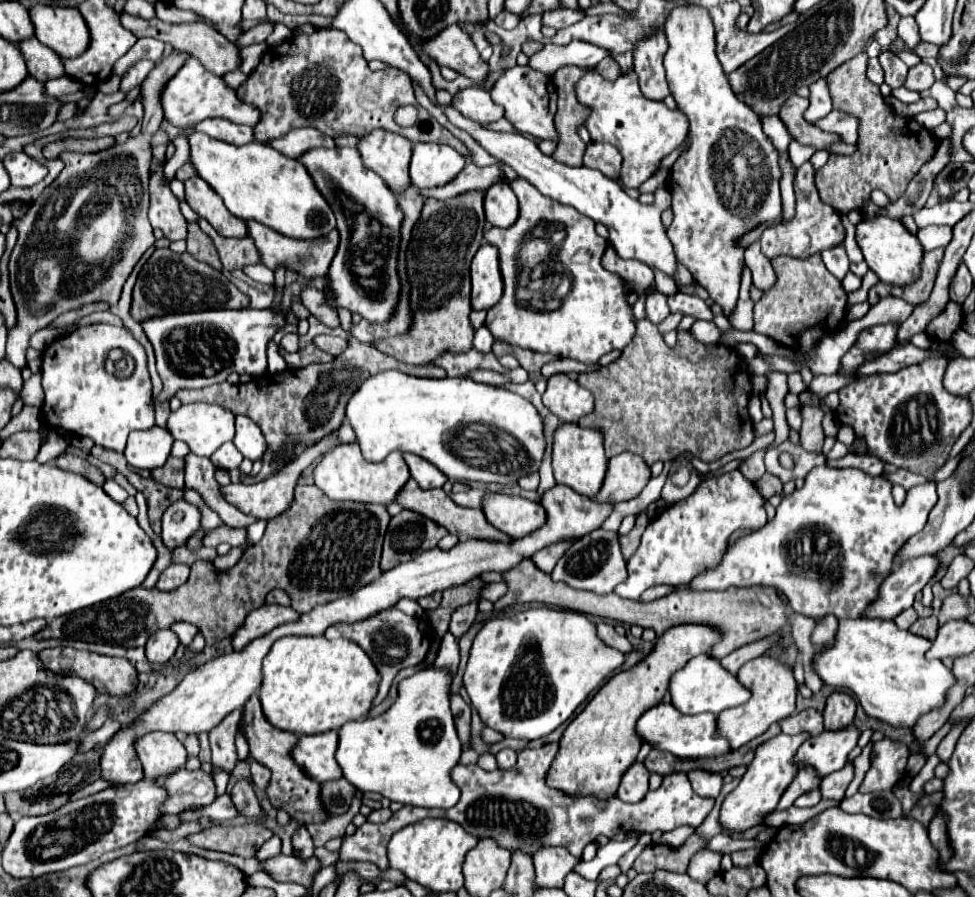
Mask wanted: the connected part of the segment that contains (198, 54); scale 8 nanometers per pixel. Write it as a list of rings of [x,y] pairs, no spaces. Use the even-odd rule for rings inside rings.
[[[122,13],[120,15],[120,21],[122,21],[122,27],[126,27],[128,31],[132,31],[136,37],[154,37],[154,39],[160,39],[164,43],[170,43],[174,49],[178,51],[188,51],[192,57],[200,59],[202,65],[216,73],[218,77],[224,77],[226,73],[230,71],[236,71],[240,69],[240,49],[226,41],[226,37],[222,37],[212,25],[208,23],[180,23],[180,25],[172,25],[172,23],[164,23],[160,19],[140,19],[140,17],[134,17],[134,15],[128,15],[128,13]]]

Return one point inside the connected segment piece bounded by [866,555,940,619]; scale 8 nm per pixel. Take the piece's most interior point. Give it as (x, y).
(897, 593)

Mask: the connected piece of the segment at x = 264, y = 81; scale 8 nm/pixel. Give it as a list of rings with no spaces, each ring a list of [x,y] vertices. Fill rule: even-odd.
[[[318,29],[314,35],[292,35],[292,39],[282,45],[268,47],[260,65],[236,93],[244,103],[254,105],[260,111],[260,121],[254,125],[254,139],[258,143],[282,137],[296,127],[314,127],[330,137],[344,133],[360,137],[370,129],[386,129],[412,143],[432,141],[450,145],[466,161],[472,161],[470,149],[416,103],[410,77],[404,71],[370,71],[362,57],[362,49],[358,49],[346,33],[334,29]],[[402,105],[418,107],[418,121],[408,129],[394,121],[394,113]]]

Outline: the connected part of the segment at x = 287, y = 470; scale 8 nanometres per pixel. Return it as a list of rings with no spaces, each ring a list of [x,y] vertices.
[[[334,431],[334,433],[330,433],[328,437],[322,437],[322,441],[316,441],[316,445],[312,443],[310,447],[306,447],[304,451],[300,451],[296,457],[294,457],[294,461],[288,461],[284,467],[280,467],[274,475],[270,475],[266,481],[260,481],[260,483],[254,483],[254,485],[226,485],[226,487],[220,487],[222,489],[222,493],[224,493],[224,497],[226,497],[226,501],[228,503],[232,503],[234,507],[238,507],[242,513],[246,513],[246,515],[252,515],[252,517],[256,517],[256,519],[272,519],[272,517],[276,517],[278,513],[284,513],[286,509],[288,509],[288,505],[290,505],[290,497],[292,497],[292,493],[294,493],[294,487],[296,487],[296,481],[298,481],[298,477],[300,477],[300,473],[316,459],[316,457],[320,457],[320,455],[324,455],[330,447],[334,447],[338,443],[338,433]]]

